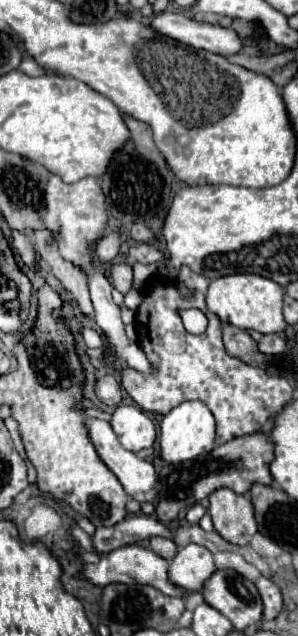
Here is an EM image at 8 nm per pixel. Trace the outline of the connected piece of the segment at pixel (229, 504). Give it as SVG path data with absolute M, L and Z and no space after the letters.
M220 488L210 494L208 512L212 516L214 530L232 544L250 544L252 536L258 532L252 502L230 488Z

